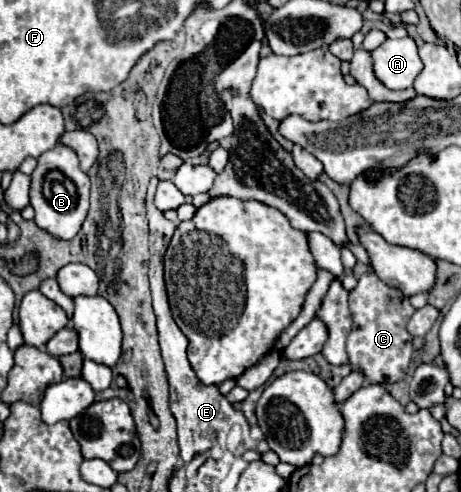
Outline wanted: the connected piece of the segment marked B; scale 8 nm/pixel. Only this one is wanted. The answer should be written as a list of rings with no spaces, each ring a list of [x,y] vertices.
[[[56,144],[52,150],[44,152],[38,158],[38,166],[32,172],[32,186],[30,186],[30,204],[36,212],[34,222],[38,228],[50,232],[58,240],[72,240],[86,216],[88,216],[88,192],[90,182],[88,176],[78,166],[78,156],[68,146]]]

